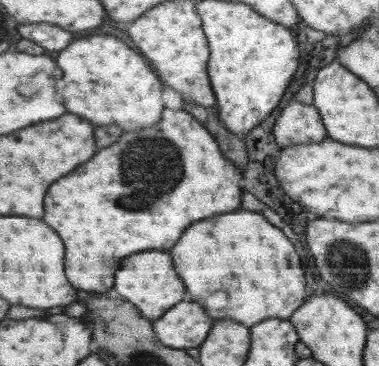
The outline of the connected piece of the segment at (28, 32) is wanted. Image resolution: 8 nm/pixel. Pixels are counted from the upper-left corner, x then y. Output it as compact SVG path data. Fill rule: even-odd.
M48 22L20 26L20 34L22 34L22 38L26 38L26 40L30 38L48 50L64 50L72 44L72 32L64 30L62 26L48 24Z

